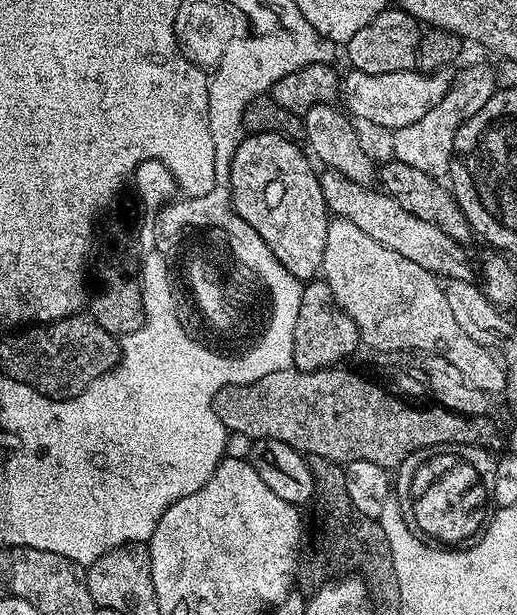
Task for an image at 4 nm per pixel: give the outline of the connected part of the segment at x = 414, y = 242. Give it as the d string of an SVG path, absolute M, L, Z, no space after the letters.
M325 168L323 172L319 174L320 186L329 214L354 223L354 227L366 231L370 239L382 243L382 247L390 247L390 251L398 251L398 255L410 259L410 263L418 263L418 267L427 273L435 273L444 279L473 280L474 265L468 262L464 254L465 246L461 242L450 239L450 235L446 235L434 223L418 219L418 215L394 203L392 196L379 188L354 183L343 177L337 169Z

